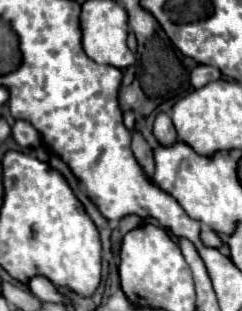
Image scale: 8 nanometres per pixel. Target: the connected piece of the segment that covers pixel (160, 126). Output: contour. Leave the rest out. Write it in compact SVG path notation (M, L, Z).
M158 112L156 120L154 120L154 136L160 144L172 144L174 140L178 140L174 124L170 120L170 116L166 112Z

